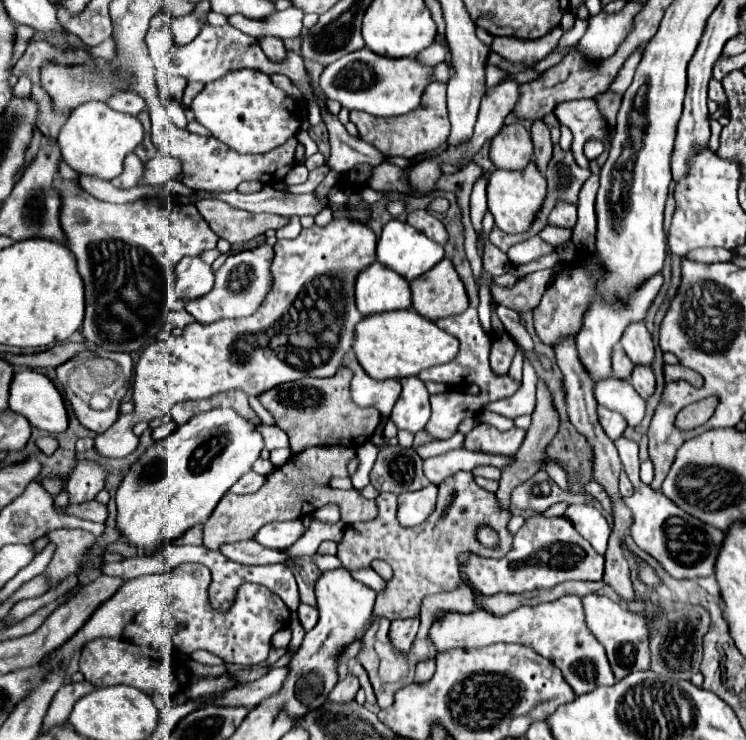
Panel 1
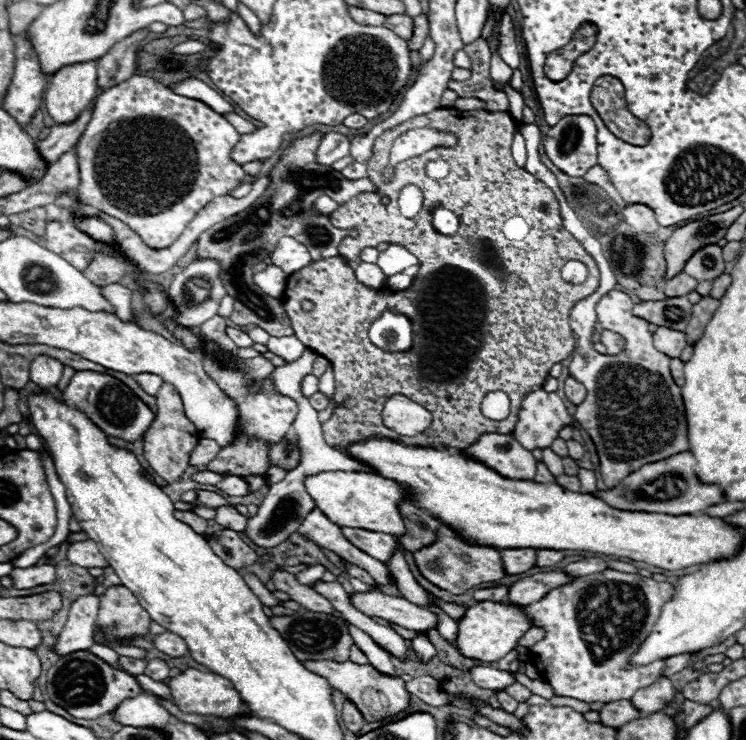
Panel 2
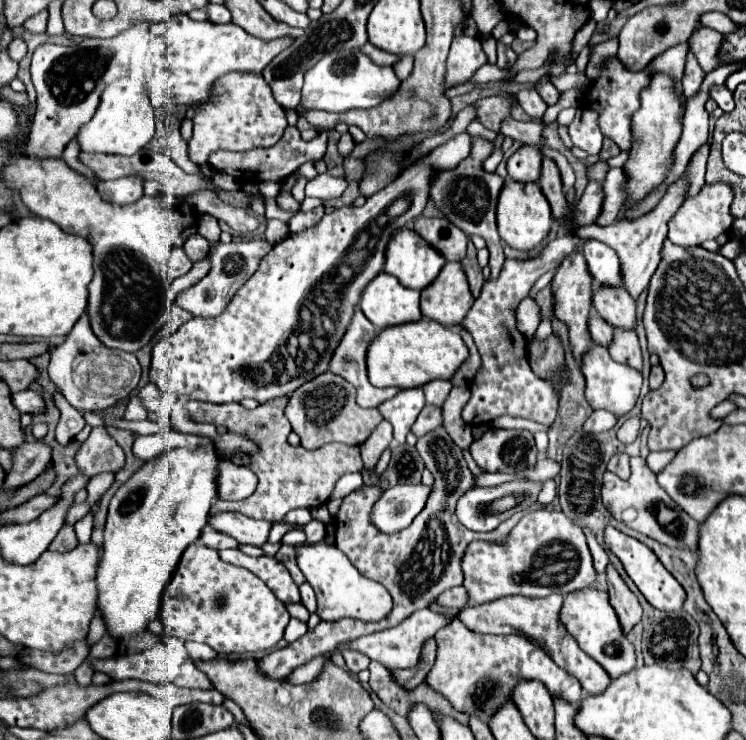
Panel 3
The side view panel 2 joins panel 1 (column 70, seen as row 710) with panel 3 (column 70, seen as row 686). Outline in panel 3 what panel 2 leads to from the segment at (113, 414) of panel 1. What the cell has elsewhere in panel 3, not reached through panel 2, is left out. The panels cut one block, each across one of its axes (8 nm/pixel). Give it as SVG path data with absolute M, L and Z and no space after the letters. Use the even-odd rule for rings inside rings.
M84 314L72 332L66 336L64 344L56 346L50 354L48 366L50 380L56 384L58 392L68 400L76 410L104 412L114 406L118 400L124 400L132 390L136 390L140 380L140 364L134 354L122 350L106 348L94 334L88 324L88 314Z

